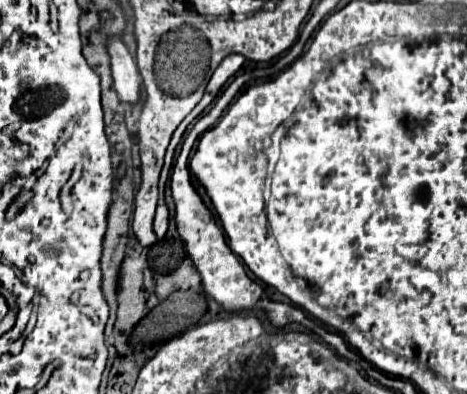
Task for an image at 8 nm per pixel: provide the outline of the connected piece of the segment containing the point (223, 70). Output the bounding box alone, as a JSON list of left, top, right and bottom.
[183,54,245,124]

